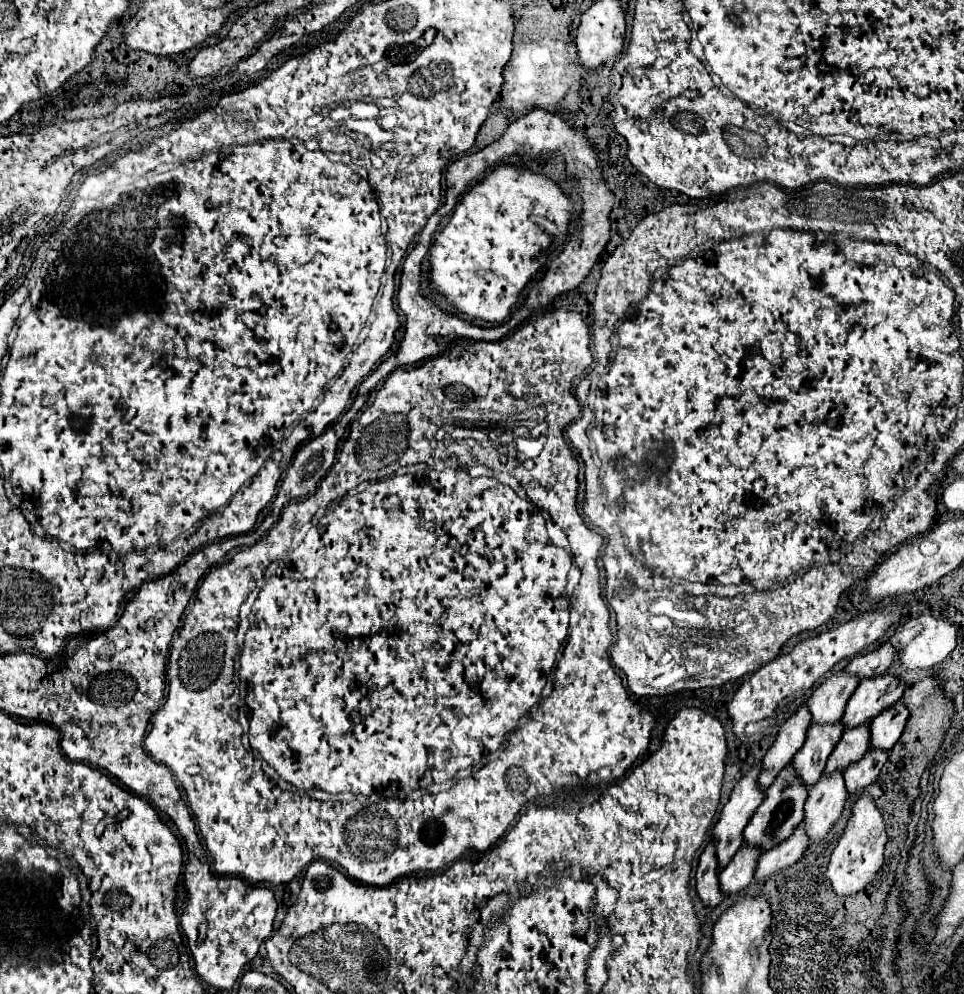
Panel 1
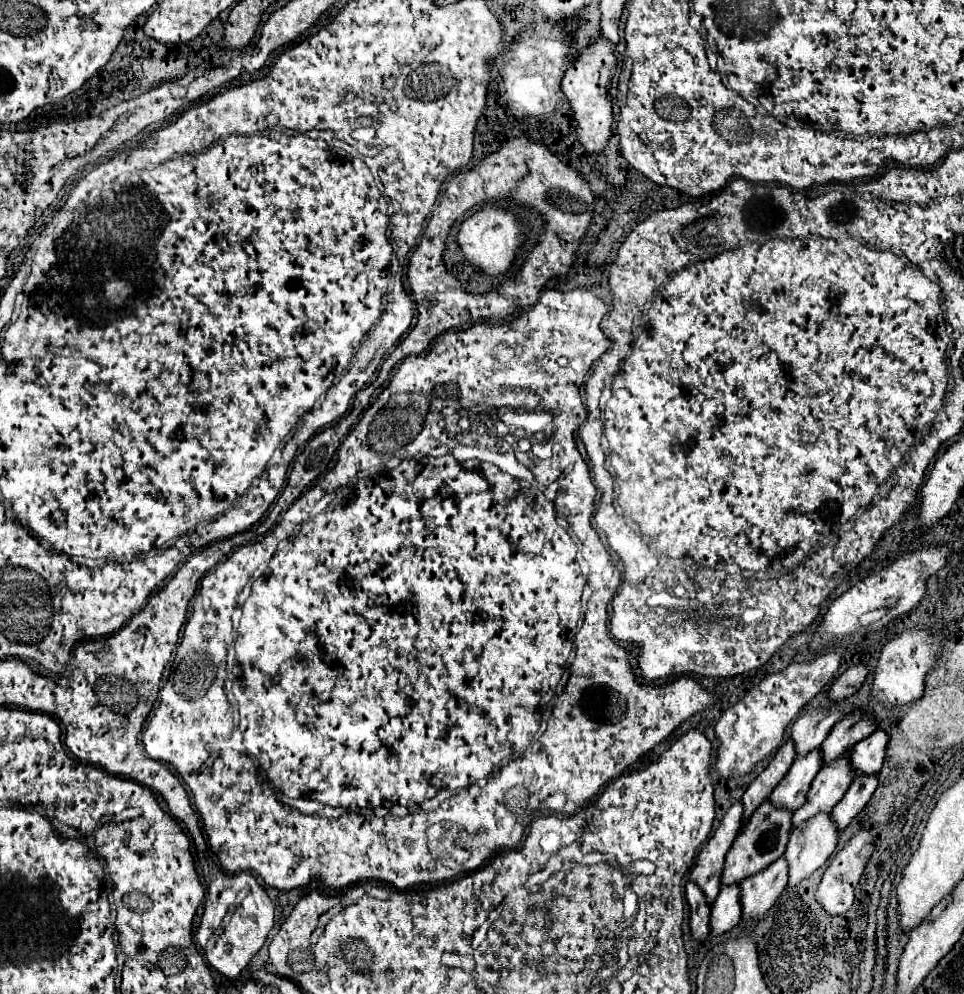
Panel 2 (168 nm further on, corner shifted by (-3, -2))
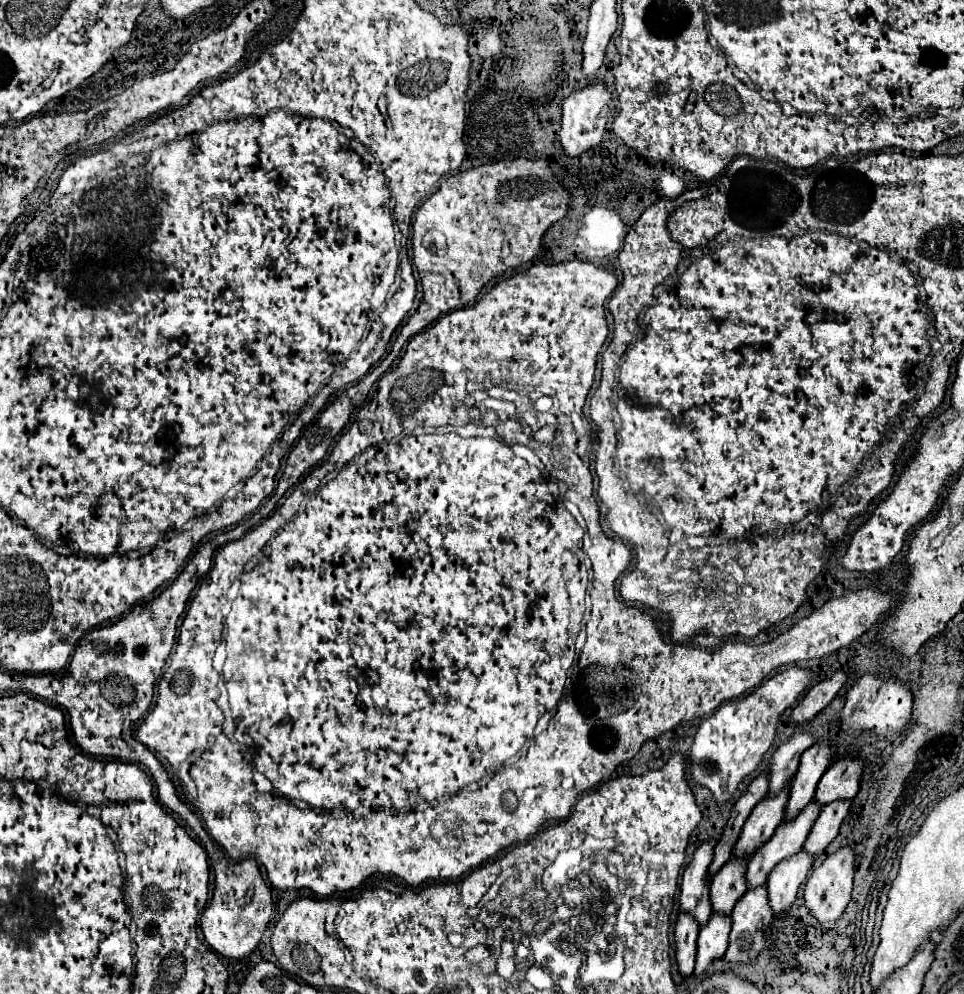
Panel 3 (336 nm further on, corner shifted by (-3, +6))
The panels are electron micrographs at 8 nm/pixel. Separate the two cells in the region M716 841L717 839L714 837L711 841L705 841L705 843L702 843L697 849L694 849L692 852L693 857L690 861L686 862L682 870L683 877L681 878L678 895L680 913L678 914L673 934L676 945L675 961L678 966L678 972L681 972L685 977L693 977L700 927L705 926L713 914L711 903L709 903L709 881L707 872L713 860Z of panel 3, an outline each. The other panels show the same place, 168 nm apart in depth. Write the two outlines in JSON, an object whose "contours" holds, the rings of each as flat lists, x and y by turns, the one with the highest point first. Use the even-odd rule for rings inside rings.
{"contours":[[[716,837,705,841,693,850,693,857,686,862,682,870,683,877,679,886,678,902,680,913,693,916,699,927,706,925,712,916,712,907,709,903,708,867,714,856]],[[679,913,675,925,673,934,678,972,681,972,685,977,693,977,697,939,700,931,699,924,690,914]]]}

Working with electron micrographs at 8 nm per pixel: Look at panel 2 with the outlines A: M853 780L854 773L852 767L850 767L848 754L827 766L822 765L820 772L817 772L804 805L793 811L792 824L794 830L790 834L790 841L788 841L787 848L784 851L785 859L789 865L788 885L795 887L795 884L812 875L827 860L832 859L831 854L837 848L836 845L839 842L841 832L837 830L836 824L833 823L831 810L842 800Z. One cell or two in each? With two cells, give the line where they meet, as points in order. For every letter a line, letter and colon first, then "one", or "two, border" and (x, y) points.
A: two, border (830, 812), (824, 811), (816, 814), (794, 828)

